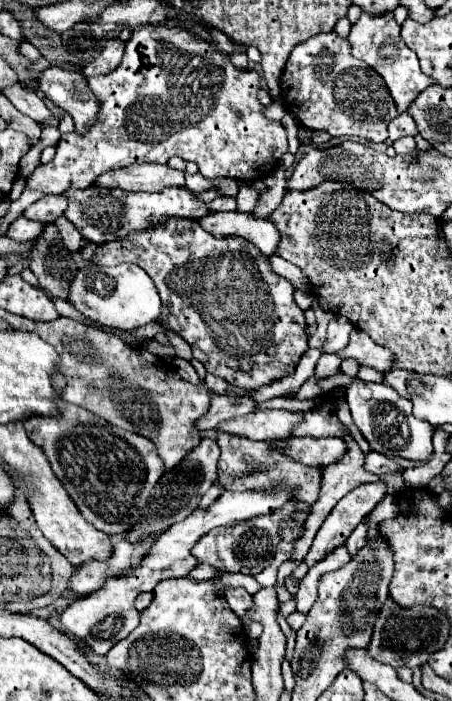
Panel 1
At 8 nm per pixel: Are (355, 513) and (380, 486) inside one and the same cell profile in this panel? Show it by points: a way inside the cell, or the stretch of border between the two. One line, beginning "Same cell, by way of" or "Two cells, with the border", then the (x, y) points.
Same cell, by way of (370, 502)

